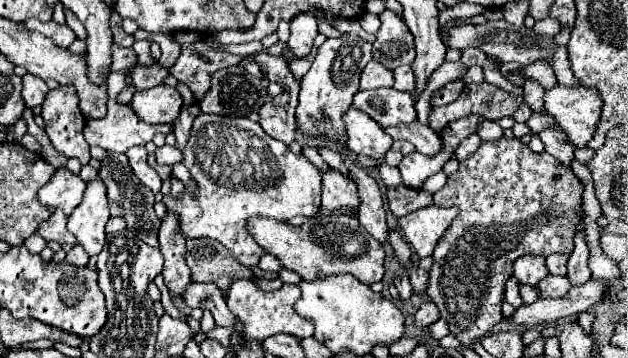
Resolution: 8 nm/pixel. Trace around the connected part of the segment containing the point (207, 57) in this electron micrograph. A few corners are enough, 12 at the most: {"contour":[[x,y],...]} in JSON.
{"contour":[[201,39],[181,45],[169,73],[199,103],[211,75],[241,63],[239,55]]}

